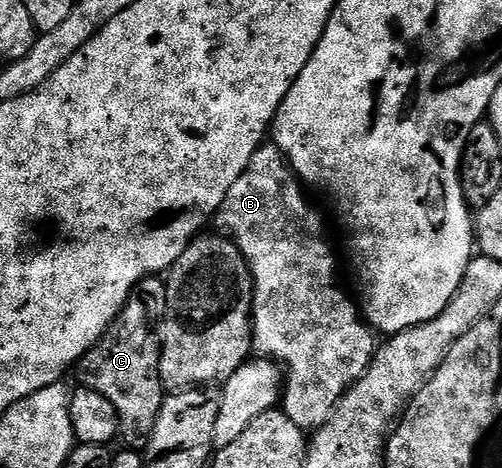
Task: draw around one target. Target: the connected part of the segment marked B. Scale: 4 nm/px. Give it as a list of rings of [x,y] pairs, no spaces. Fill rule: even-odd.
[[[263,145],[259,147],[256,154],[252,157],[252,161],[248,161],[248,169],[244,169],[244,173],[240,173],[240,181],[236,181],[236,185],[232,185],[232,189],[228,189],[228,197],[222,202],[216,216],[217,230],[221,234],[231,238],[238,244],[238,248],[242,250],[242,255],[246,262],[250,265],[250,271],[254,275],[254,345],[253,350],[257,352],[261,358],[274,360],[281,365],[285,371],[284,386],[284,410],[286,416],[292,421],[296,421],[296,425],[304,433],[313,433],[319,427],[328,422],[334,416],[334,410],[338,408],[338,402],[346,395],[346,391],[353,386],[354,382],[361,377],[362,374],[370,367],[376,354],[376,332],[369,322],[364,318],[359,304],[354,303],[346,296],[344,288],[338,284],[338,259],[334,256],[334,247],[330,244],[330,239],[326,236],[326,223],[322,220],[322,215],[306,200],[307,192],[304,190],[303,184],[297,175],[290,168],[290,160],[280,148],[273,145]]]

